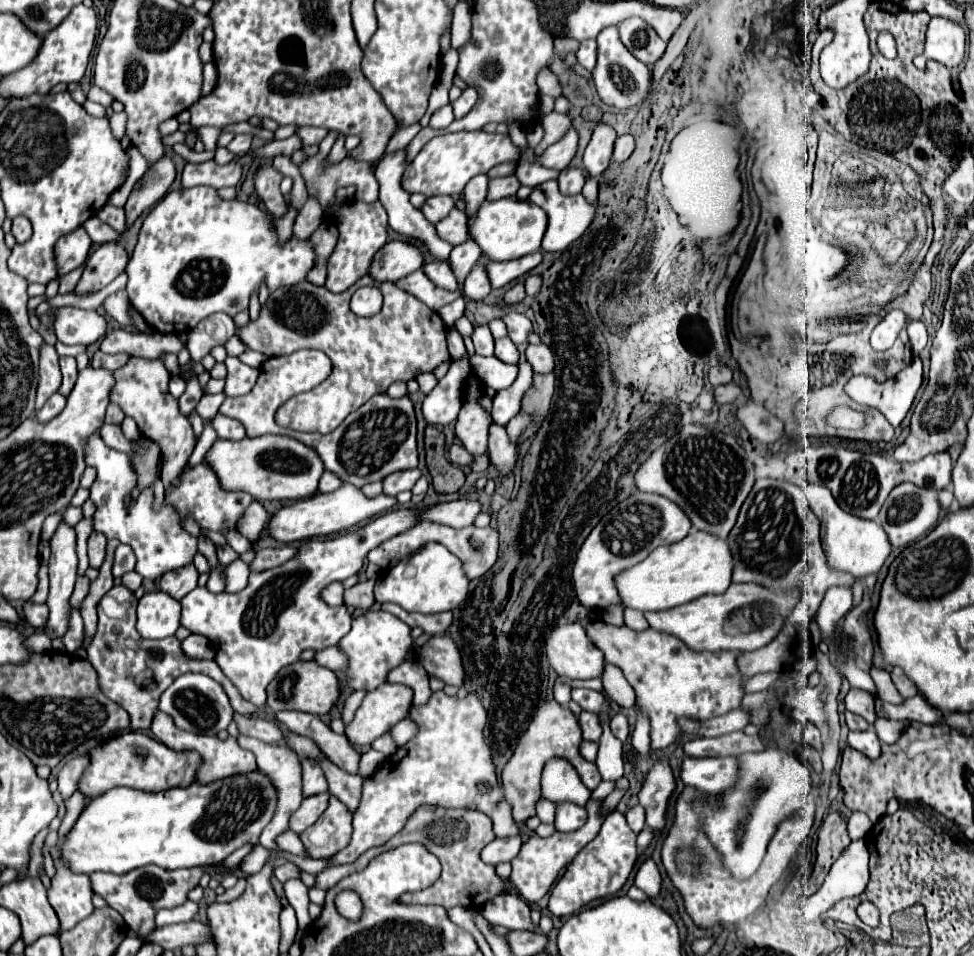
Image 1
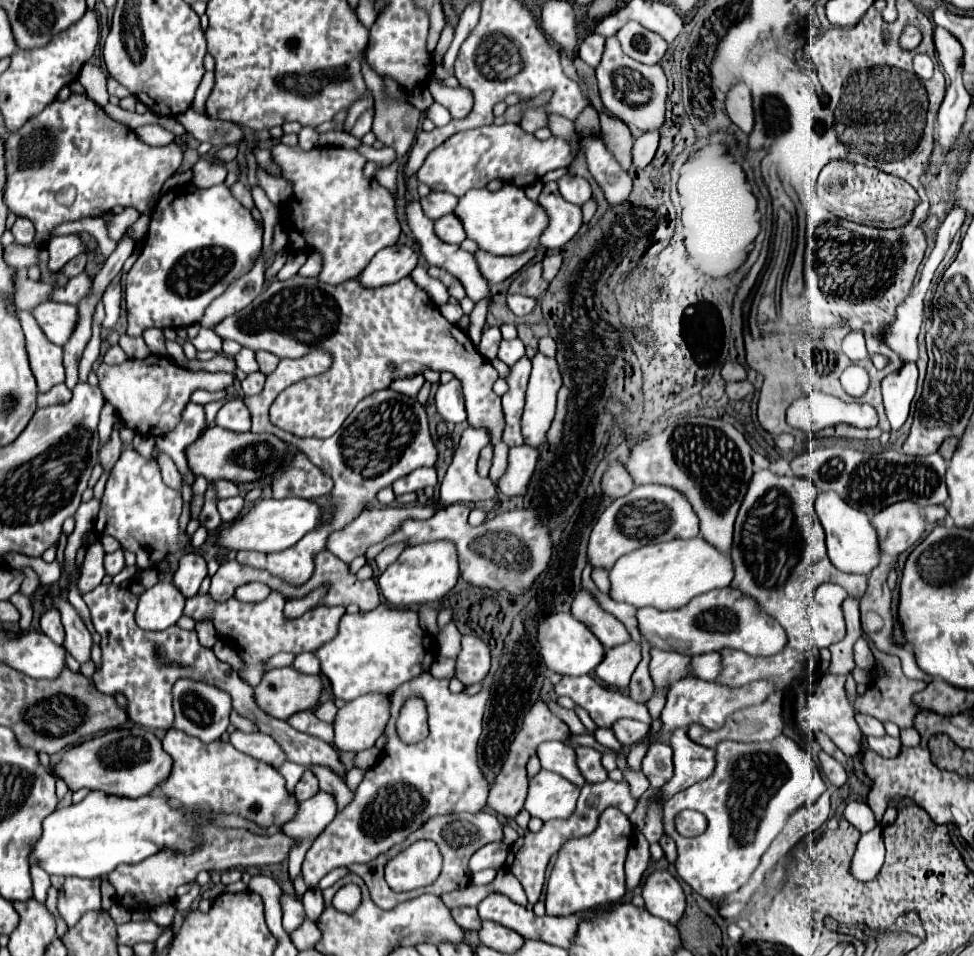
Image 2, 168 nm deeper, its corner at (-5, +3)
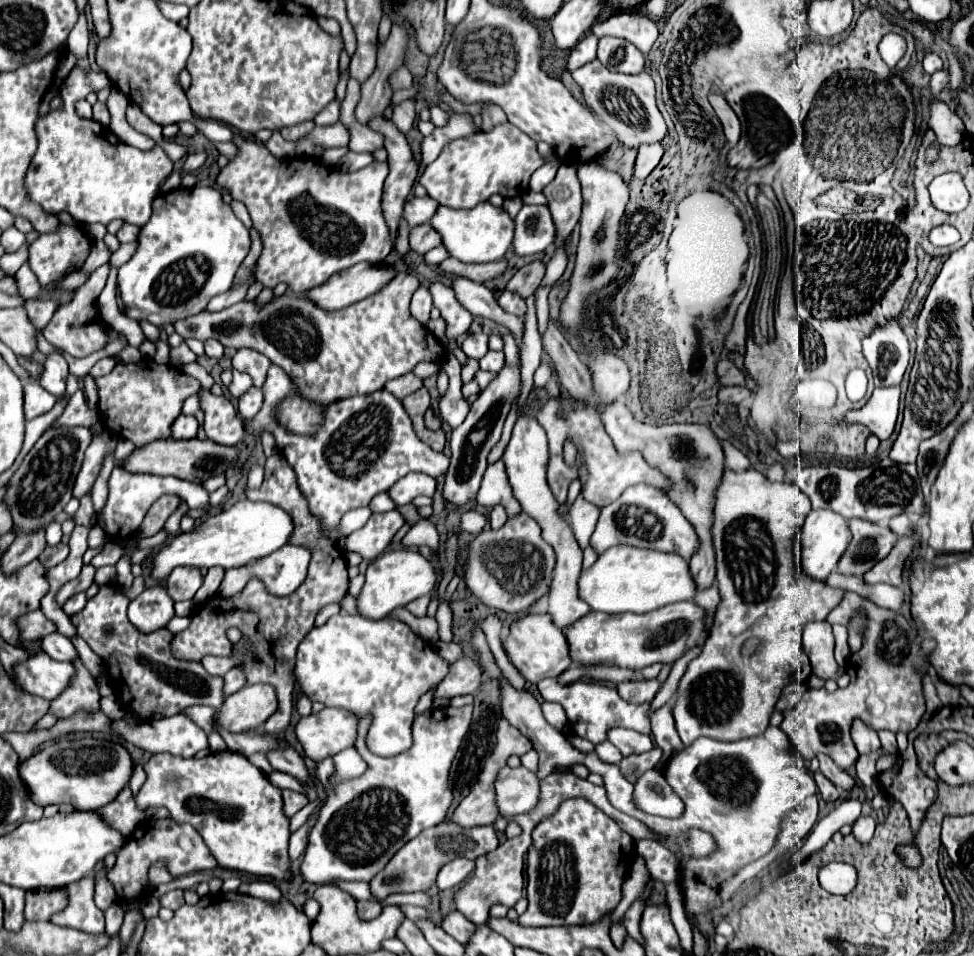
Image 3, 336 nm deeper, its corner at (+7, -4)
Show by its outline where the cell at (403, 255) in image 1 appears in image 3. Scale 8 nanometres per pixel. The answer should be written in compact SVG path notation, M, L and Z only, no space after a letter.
M364 262L334 274L326 284L320 284L302 296L322 310L340 310L378 292L394 274L396 272L386 266L370 266Z

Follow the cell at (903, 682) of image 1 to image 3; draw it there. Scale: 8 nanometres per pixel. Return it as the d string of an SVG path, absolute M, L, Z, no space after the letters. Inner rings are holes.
M852 594L848 600L846 612L854 612L854 608L868 612L868 628L864 634L862 648L850 654L846 662L846 672L850 674L850 684L844 690L836 690L828 694L824 687L809 689L806 695L809 701L797 704L793 709L783 713L780 728L788 734L792 746L806 758L814 758L818 754L830 756L842 770L850 768L858 760L858 750L850 738L852 720L860 718L872 730L890 730L890 732L912 732L926 706L922 696L922 676L928 672L930 664L926 654L918 642L918 630L904 618L902 614L880 608L868 598ZM910 650L912 650L912 666L910 666ZM832 724L832 730L829 726Z

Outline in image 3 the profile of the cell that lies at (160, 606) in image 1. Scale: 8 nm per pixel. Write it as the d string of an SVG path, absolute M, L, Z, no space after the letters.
M160 586L146 588L128 606L128 618L140 632L154 632L168 624L174 616L174 602Z

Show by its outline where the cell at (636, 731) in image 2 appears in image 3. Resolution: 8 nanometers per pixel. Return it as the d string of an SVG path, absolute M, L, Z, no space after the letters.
M612 728L608 732L608 740L622 752L622 756L644 754L644 752L654 748L650 736L638 734L634 730L626 730L626 728Z

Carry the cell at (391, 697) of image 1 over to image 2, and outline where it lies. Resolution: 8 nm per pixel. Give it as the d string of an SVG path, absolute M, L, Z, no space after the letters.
M368 693L338 711L334 721L334 747L360 753L370 749L390 719L390 695Z

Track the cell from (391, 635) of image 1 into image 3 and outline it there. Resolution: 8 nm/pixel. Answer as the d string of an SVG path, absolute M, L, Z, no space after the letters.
M336 614L336 616L332 616L324 626L314 626L314 628L304 636L304 640L302 640L300 646L298 646L294 676L296 676L298 686L304 690L304 694L306 694L312 702L320 702L320 704L330 706L330 708L344 708L344 710L352 712L356 718L362 718L362 716L366 716L366 714L372 714L372 726L370 726L368 736L366 736L366 746L368 746L368 750L374 752L374 754L378 754L378 756L396 756L396 754L400 754L400 752L404 752L406 748L412 746L412 732L410 732L410 728L412 728L412 720L414 720L414 706L418 704L418 700L420 700L422 694L426 694L430 688L434 688L434 686L448 674L448 666L450 666L450 664L448 664L444 658L440 658L440 656L432 650L432 646L430 646L426 640L422 640L418 634L414 634L414 632L410 630L408 624L404 624L404 622L396 620L396 618L382 618L382 620L372 622L372 620L366 620L366 618L362 618L362 616L348 616L348 614L346 614L346 616L340 616L340 614Z

